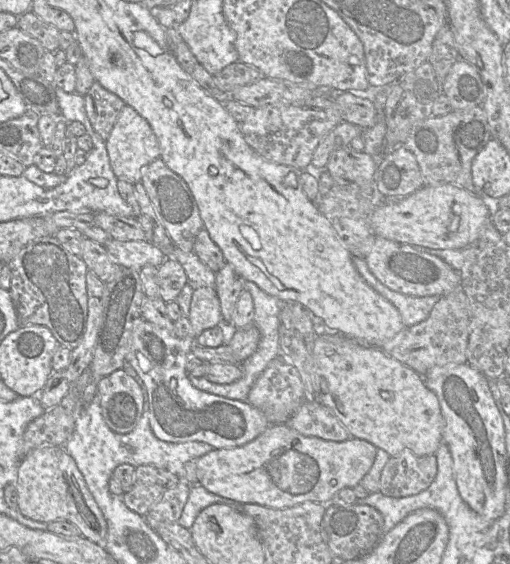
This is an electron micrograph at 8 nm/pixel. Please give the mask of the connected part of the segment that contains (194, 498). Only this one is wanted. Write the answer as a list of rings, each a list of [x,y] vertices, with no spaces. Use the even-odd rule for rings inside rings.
[[[200,484],[191,485],[188,500],[177,522],[181,526],[190,529],[199,513],[208,506],[216,503],[230,505],[238,510],[240,510],[241,506],[241,504],[231,499],[209,492]]]

